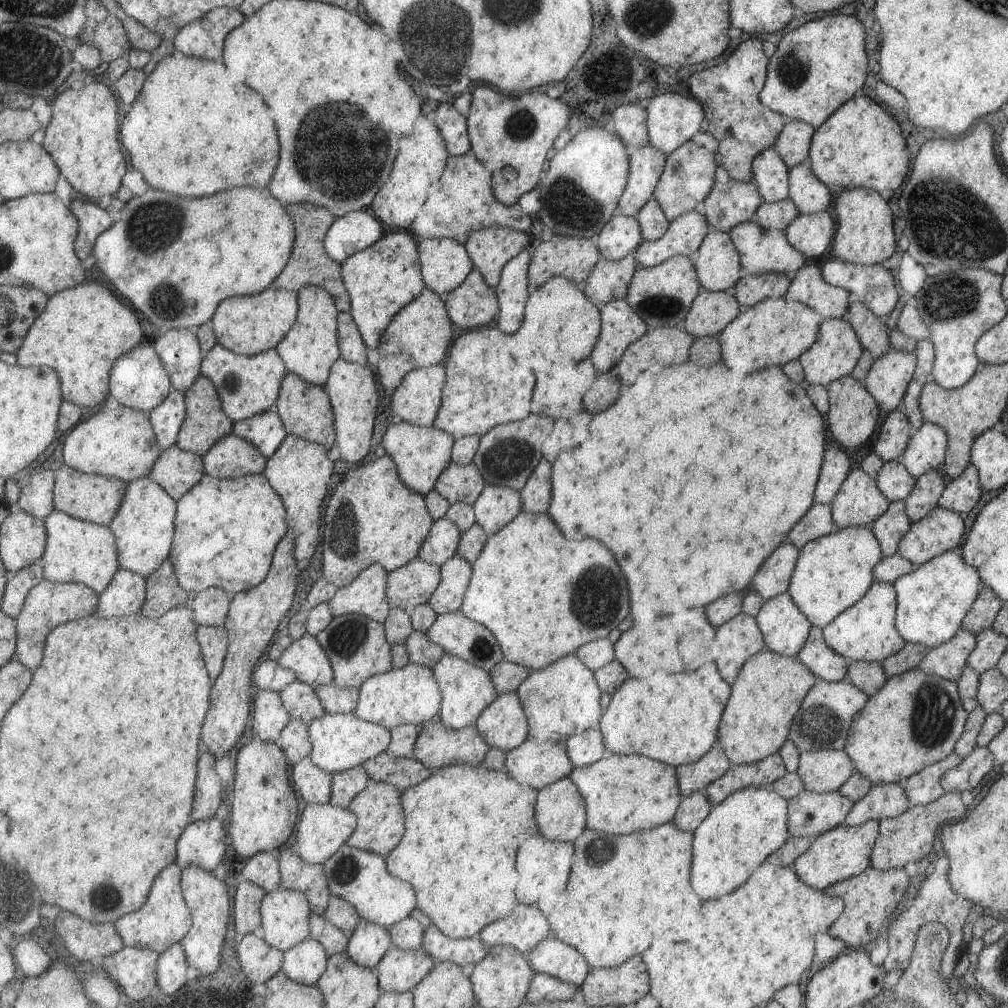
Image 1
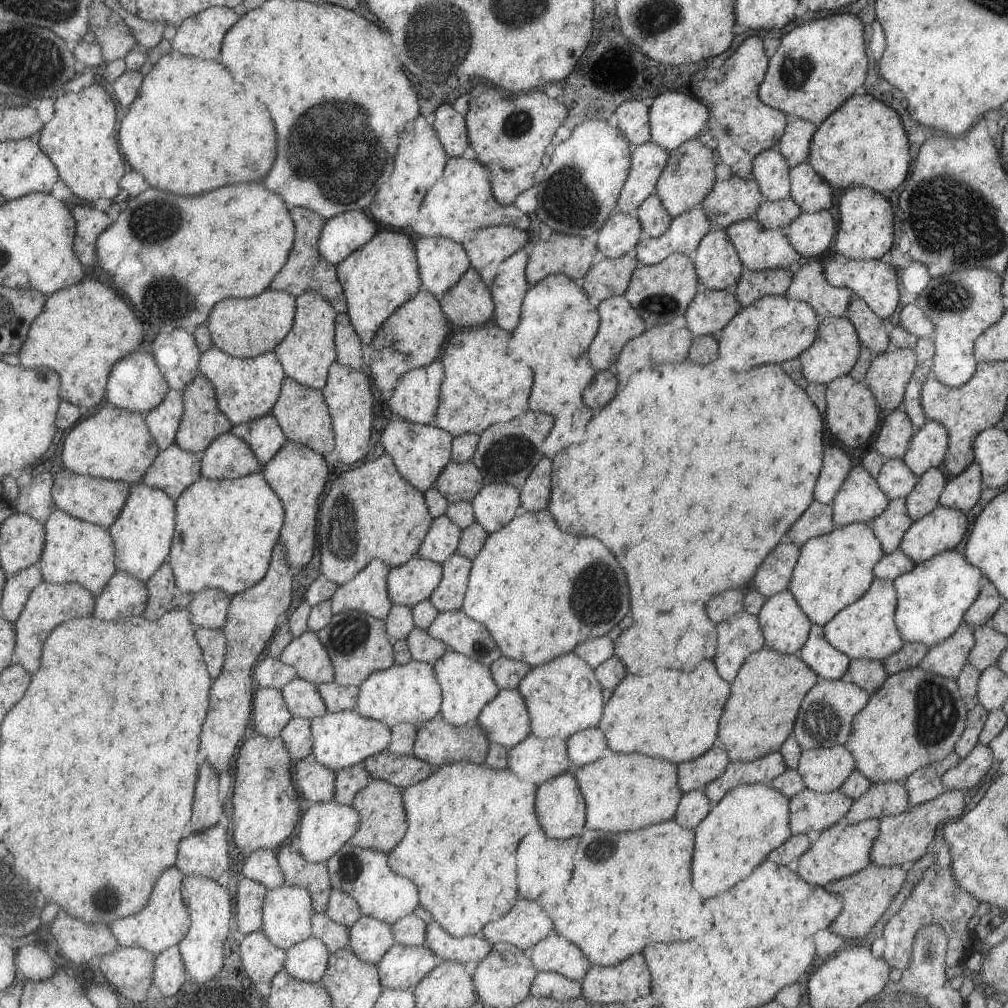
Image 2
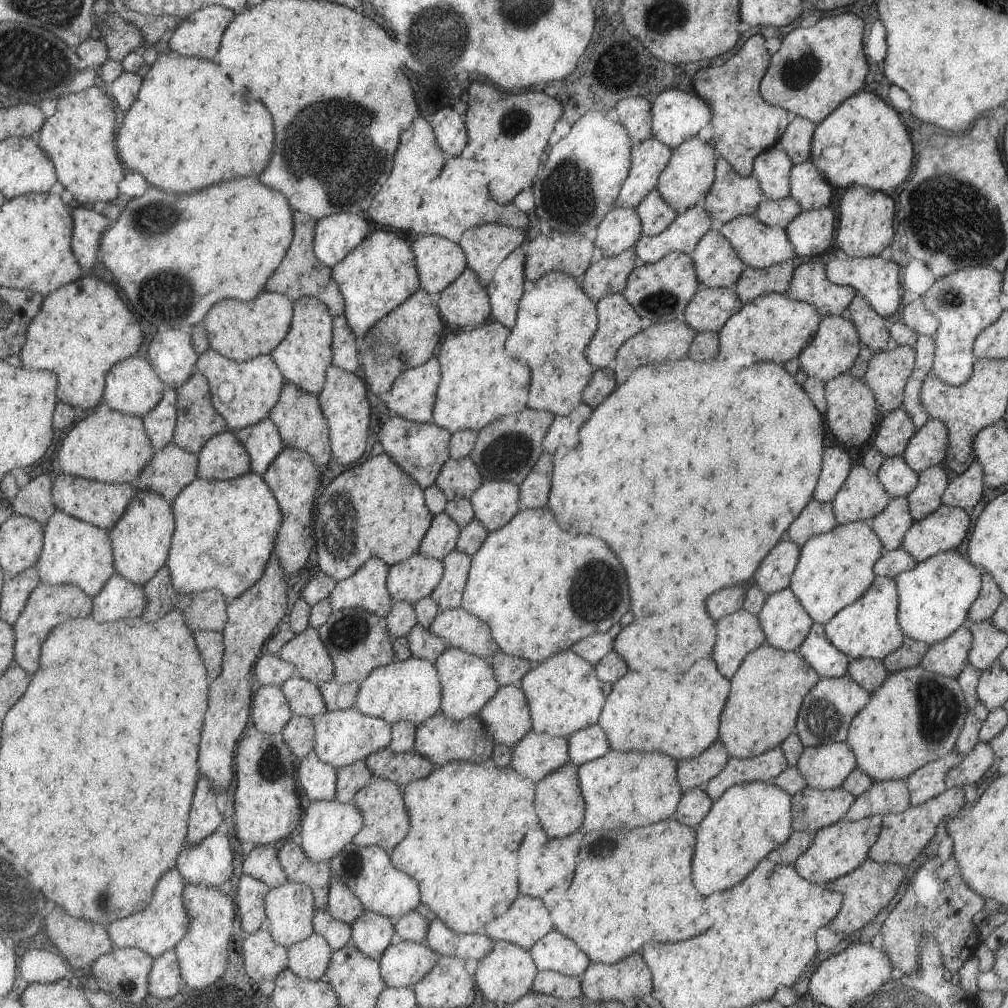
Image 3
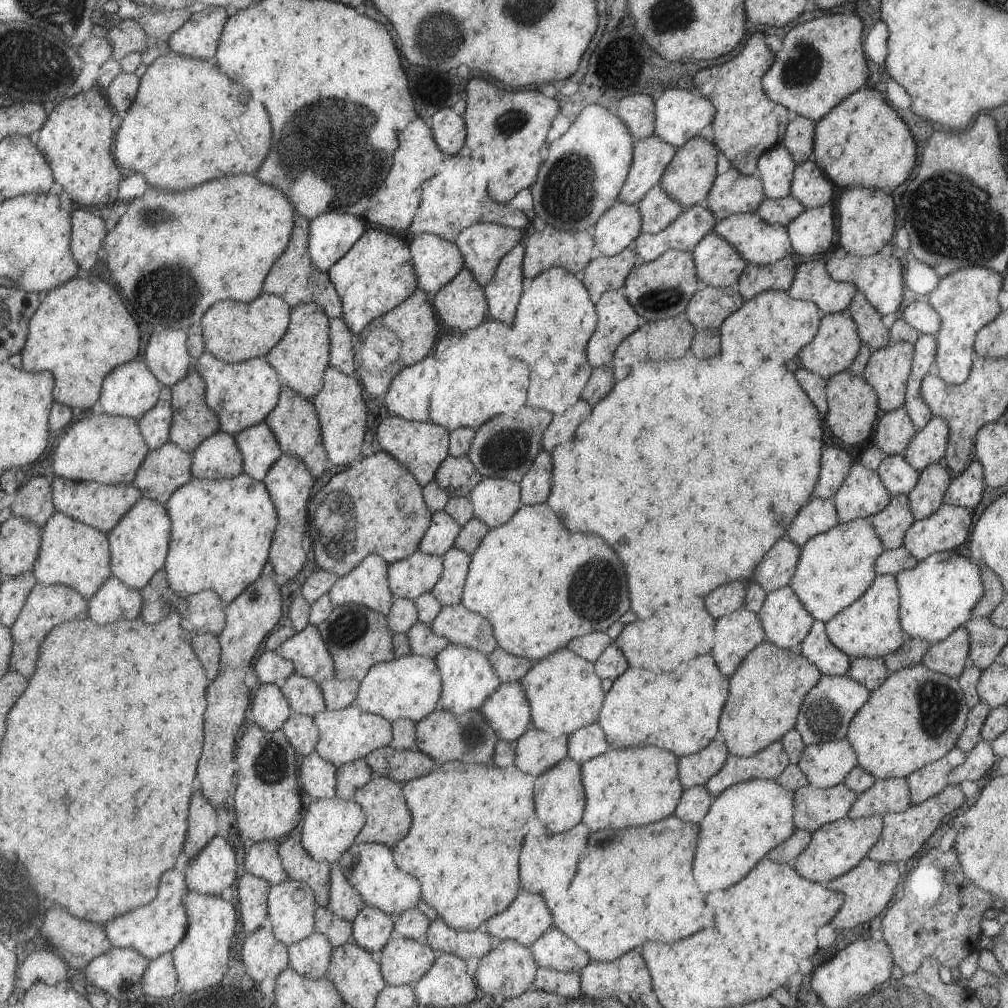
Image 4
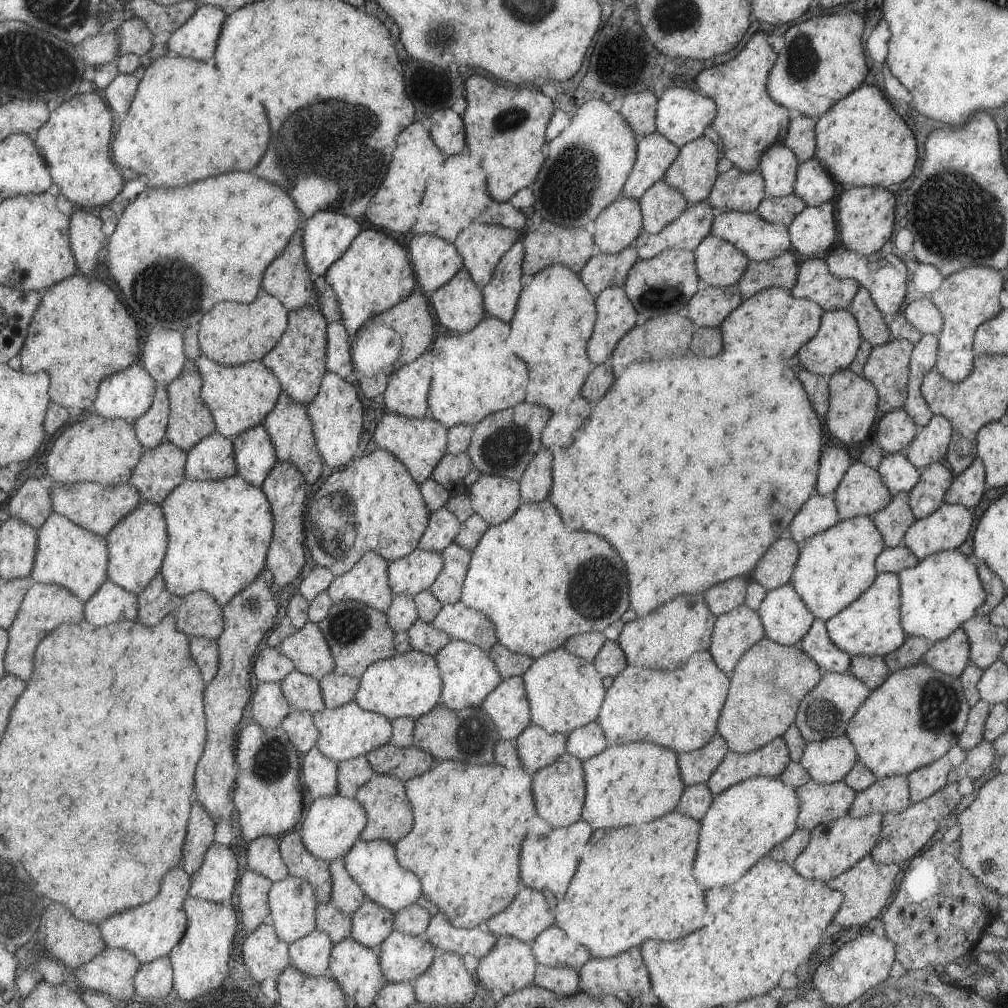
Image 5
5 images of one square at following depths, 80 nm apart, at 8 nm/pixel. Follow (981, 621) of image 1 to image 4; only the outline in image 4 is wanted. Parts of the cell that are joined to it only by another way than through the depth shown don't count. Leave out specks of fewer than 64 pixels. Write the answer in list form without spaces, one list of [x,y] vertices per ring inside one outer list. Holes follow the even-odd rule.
[[[979,564],[983,592],[971,609],[971,618],[988,618],[993,609],[1002,601],[1005,592],[999,577],[983,564]]]

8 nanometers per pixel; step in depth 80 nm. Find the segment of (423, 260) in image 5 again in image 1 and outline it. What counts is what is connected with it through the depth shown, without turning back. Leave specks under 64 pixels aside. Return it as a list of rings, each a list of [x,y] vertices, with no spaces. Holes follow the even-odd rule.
[[[449,237],[423,239],[416,247],[423,284],[440,296],[459,286],[474,267],[464,245]]]

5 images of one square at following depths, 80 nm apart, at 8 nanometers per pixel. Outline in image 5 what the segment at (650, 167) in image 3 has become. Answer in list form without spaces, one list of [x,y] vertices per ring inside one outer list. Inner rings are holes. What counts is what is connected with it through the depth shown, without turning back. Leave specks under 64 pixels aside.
[[[656,130],[638,138],[636,159],[622,186],[621,196],[637,201],[656,180],[663,178],[665,170],[677,155],[677,146]]]

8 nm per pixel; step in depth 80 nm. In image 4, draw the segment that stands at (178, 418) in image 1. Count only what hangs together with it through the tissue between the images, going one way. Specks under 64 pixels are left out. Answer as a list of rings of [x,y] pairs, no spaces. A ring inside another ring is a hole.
[[[164,385],[160,401],[143,418],[139,419],[142,433],[154,451],[170,441],[174,421],[173,391]]]

